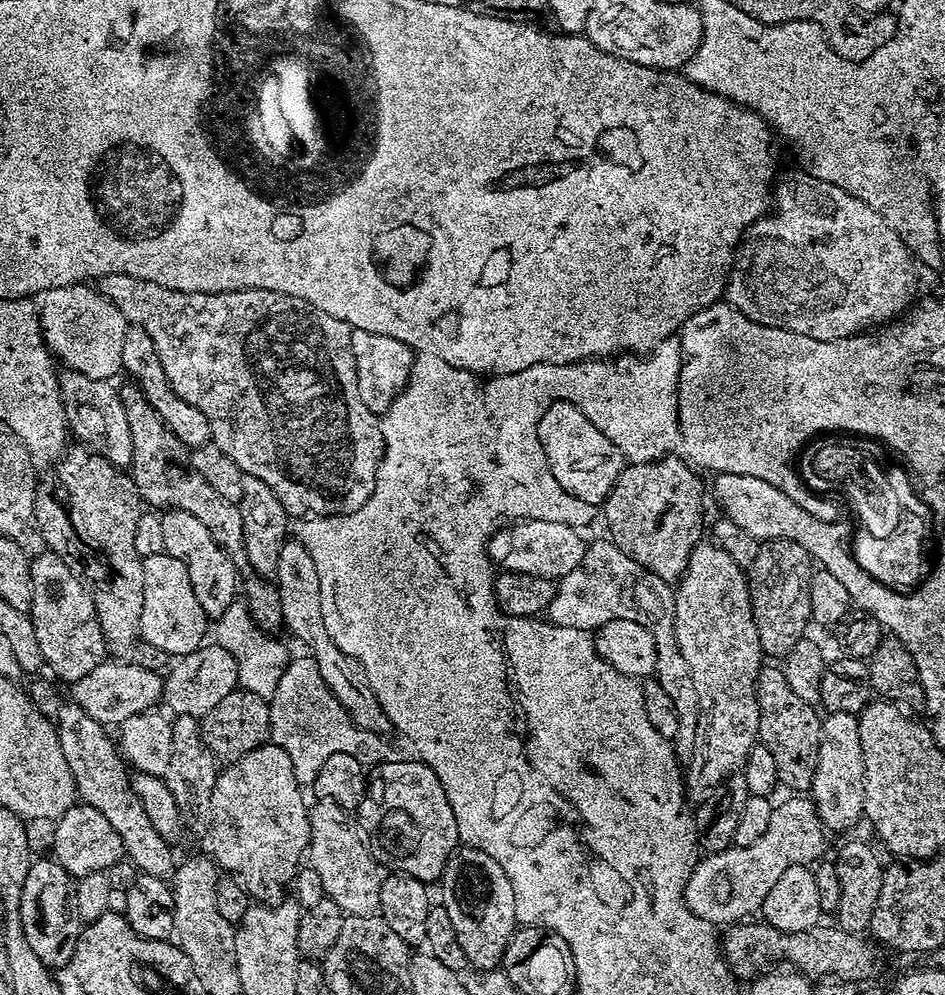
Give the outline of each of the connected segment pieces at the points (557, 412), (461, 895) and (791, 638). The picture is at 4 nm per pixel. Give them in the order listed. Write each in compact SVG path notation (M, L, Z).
M561 400L549 403L546 414L540 415L534 426L534 435L544 453L544 463L561 490L581 505L603 505L618 474L626 467L624 457L612 445L610 438L599 432L573 404Z
M475 850L465 853L449 860L444 867L444 875L438 881L439 903L450 914L454 934L458 934L458 946L462 946L469 965L476 970L492 970L503 961L506 946L518 931L514 890L506 874L488 855Z
M789 540L764 542L756 549L752 563L747 565L748 598L752 607L752 622L758 632L761 653L765 657L783 658L810 628L810 598L808 582L814 571L813 561L802 546Z

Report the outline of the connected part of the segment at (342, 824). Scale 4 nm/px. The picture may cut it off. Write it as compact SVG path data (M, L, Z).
M317 803L308 814L308 825L310 834L308 835L307 859L310 867L318 872L324 887L324 895L332 900L348 916L370 916L380 907L380 881L381 877L376 876L377 865L372 859L371 852L366 850L365 841L361 833L355 827L348 825L349 813L336 804Z

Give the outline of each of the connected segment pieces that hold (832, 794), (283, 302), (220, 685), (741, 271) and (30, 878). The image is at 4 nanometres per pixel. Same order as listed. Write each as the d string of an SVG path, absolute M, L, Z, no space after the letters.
M832 712L820 722L820 741L816 751L810 799L821 825L832 832L844 832L864 816L864 767L862 738L858 738L857 714Z
M124 274L103 276L101 280L95 281L94 288L123 314L131 327L140 328L150 336L150 342L154 342L158 362L162 364L166 382L173 395L197 408L206 417L212 431L211 443L229 456L245 476L253 476L258 478L259 482L264 482L285 507L289 517L348 516L368 501L376 485L376 471L380 465L380 459L384 457L384 439L379 419L374 414L370 414L370 410L362 406L362 398L358 398L358 378L352 353L354 329L346 322L334 318L332 314L322 314L317 308L312 308L293 296L257 288L247 288L237 292L178 292Z
M201 646L195 652L179 657L172 669L163 677L163 703L176 718L202 718L226 698L226 694L237 691L236 662L226 649L217 646Z
M796 170L793 176L785 180L777 179L774 184L774 204L776 200L776 213L765 215L751 224L745 231L732 258L732 267L728 270L728 283L726 285L726 303L738 309L746 318L758 322L762 326L770 326L778 330L790 330L794 334L806 334L806 338L819 340L845 340L851 336L859 336L869 330L879 329L881 326L905 315L910 305L917 299L918 275L914 257L904 244L904 239L895 232L888 223L866 202L854 198L837 184L819 180L813 176Z
M33 859L20 895L18 927L30 950L37 955L38 962L49 970L67 969L71 965L78 928L70 911L70 877L67 870L55 860Z

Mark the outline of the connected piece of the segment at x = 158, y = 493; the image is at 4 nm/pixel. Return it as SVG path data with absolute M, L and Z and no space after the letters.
M130 382L121 383L118 388L118 395L122 406L126 410L126 423L130 425L130 446L132 447L132 463L130 465L130 479L132 485L135 486L136 492L140 495L141 501L149 509L152 510L175 510L192 514L194 518L198 518L198 522L202 522L202 526L206 526L206 530L210 532L216 545L223 549L228 554L243 553L243 522L242 512L235 503L221 499L218 494L214 494L214 490L210 486L206 486L206 480L196 472L193 472L191 467L179 464L172 457L172 452L168 447L173 447L174 441L172 433L160 421L159 416L149 404L146 398L142 395L139 388Z

